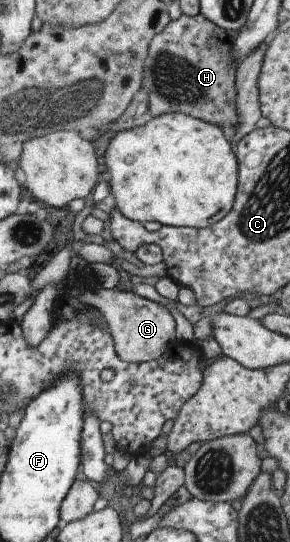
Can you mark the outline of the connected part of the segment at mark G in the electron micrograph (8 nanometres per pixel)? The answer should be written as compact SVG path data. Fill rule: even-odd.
M92 288L77 293L74 298L93 307L103 318L106 332L113 341L116 357L126 363L139 364L158 359L175 342L175 323L164 306L124 290Z

